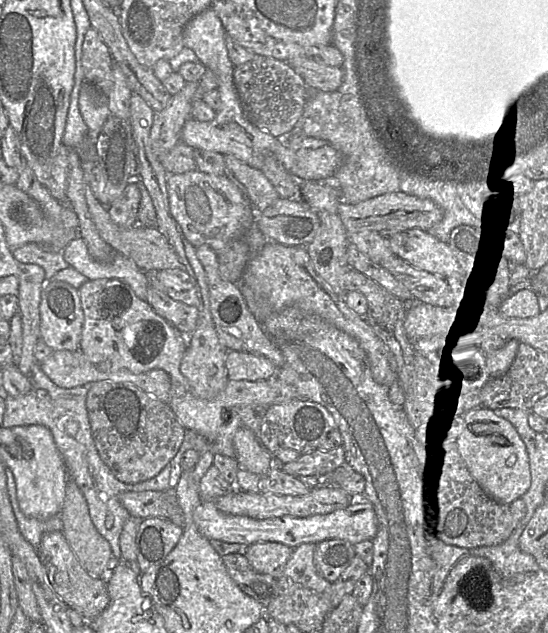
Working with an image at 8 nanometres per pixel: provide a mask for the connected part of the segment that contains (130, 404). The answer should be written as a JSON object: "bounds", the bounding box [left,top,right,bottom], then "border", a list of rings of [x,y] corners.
{"bounds":[86,382,186,484],"border":[[[128,382],[91,384],[86,406],[91,434],[102,461],[121,482],[135,484],[155,477],[177,454],[186,429],[167,403]]]}

